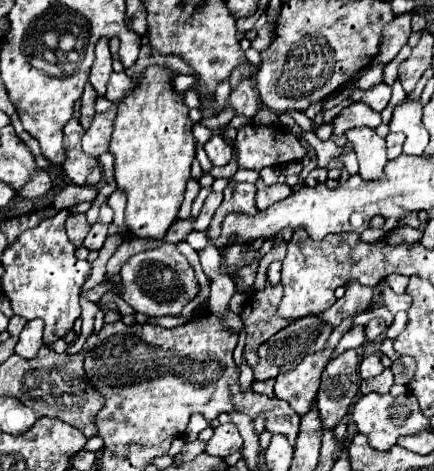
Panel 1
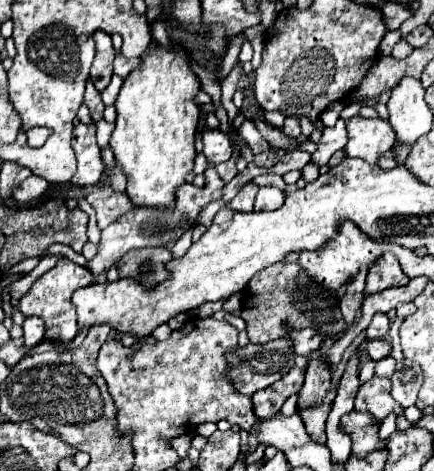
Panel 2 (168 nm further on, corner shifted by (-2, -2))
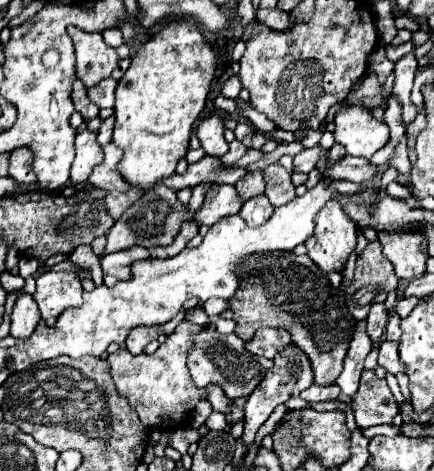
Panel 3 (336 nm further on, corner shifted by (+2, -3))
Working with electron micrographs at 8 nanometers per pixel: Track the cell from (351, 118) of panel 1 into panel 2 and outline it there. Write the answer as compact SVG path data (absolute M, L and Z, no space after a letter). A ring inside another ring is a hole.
M338 120L336 126L326 128L320 142L318 142L318 150L312 154L312 162L318 166L324 166L336 150L346 146L346 140L348 140L346 136L348 134L346 134L346 122L344 120Z

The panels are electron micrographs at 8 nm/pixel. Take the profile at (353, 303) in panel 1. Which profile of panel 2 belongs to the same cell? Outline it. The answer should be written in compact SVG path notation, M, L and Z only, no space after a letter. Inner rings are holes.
M304 328L300 332L292 332L290 338L294 340L294 352L300 356L310 356L320 348L322 334L314 332L314 328Z

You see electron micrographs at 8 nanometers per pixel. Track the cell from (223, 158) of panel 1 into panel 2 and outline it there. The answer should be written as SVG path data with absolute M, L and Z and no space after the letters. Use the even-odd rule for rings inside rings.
M220 130L204 132L202 140L204 140L204 156L208 158L210 164L220 164L230 158L232 144Z

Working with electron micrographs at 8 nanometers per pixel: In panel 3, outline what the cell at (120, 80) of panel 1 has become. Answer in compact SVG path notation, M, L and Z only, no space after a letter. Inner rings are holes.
M112 77L100 81L96 87L88 89L88 97L92 103L96 103L100 109L104 107L114 107L114 91L116 91L116 81Z

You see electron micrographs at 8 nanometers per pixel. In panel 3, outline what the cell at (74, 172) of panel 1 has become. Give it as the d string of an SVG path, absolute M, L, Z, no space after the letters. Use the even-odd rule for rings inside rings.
M88 129L78 133L76 135L76 157L72 163L70 181L84 183L88 179L88 175L92 173L92 169L102 163L102 159L104 159L104 155L102 155L102 147L96 141L96 133L88 131Z

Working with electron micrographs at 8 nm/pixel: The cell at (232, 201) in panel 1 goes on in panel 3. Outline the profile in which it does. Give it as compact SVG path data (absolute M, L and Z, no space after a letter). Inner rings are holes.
M254 171L254 173L248 173L248 175L244 175L238 183L236 183L236 189L238 189L238 193L244 197L244 201L246 199L250 199L250 197L254 197L254 195L260 195L260 193L264 193L264 175L262 175L262 171Z

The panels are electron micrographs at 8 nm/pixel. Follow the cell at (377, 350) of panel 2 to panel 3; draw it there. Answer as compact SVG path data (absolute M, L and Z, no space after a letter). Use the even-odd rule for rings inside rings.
M392 341L380 343L378 365L382 365L388 373L394 373L394 375L404 373L404 363L400 363L400 355L398 355L398 343L392 343Z

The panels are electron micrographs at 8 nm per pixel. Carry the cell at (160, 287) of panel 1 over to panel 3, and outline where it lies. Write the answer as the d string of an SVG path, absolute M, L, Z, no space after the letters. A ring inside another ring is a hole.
M136 245L124 251L116 251L112 255L102 257L102 271L104 271L104 285L112 287L120 279L130 279L130 265L136 259L148 259L148 249Z

